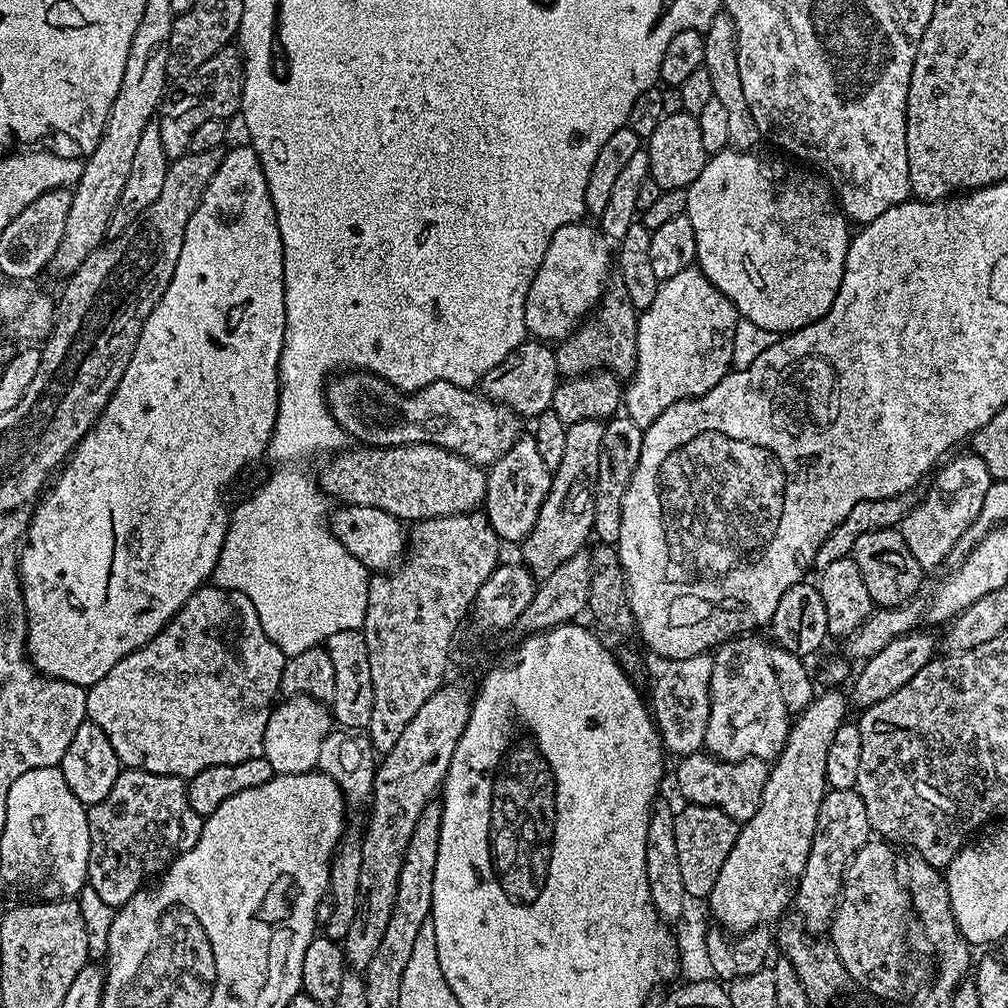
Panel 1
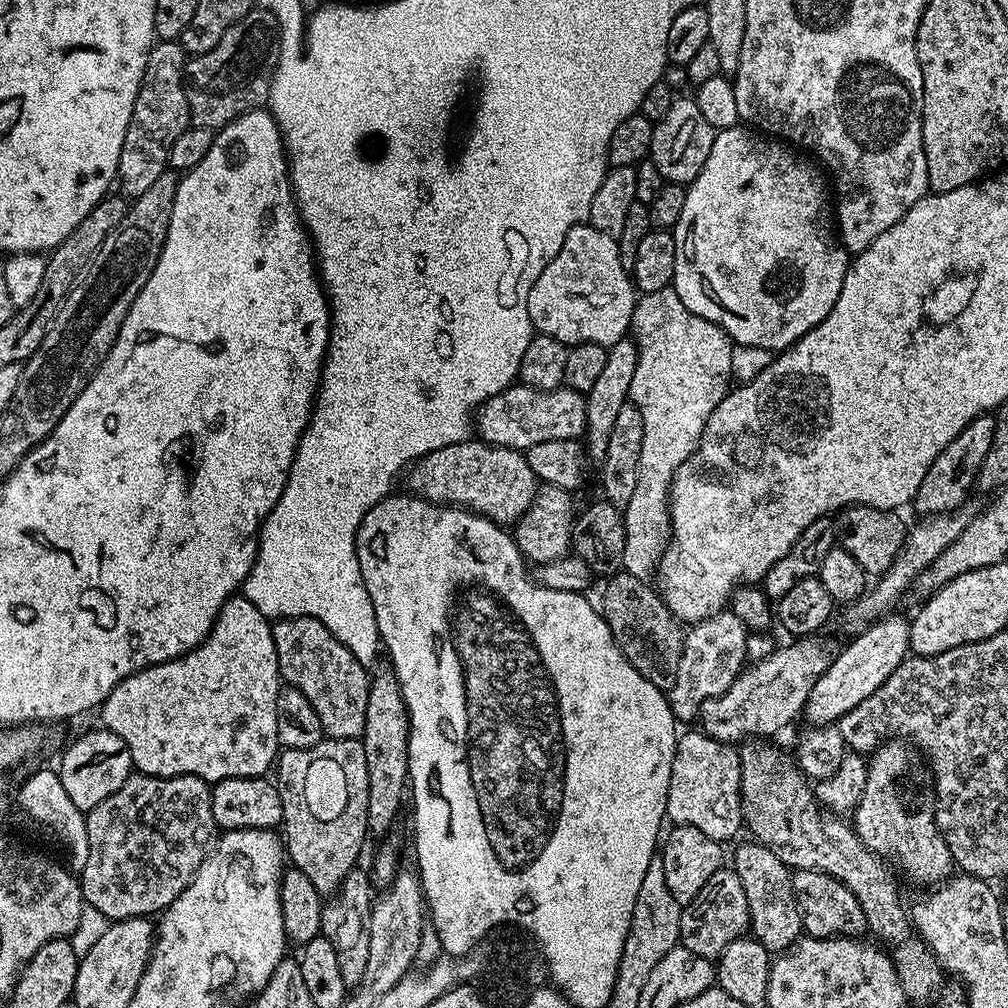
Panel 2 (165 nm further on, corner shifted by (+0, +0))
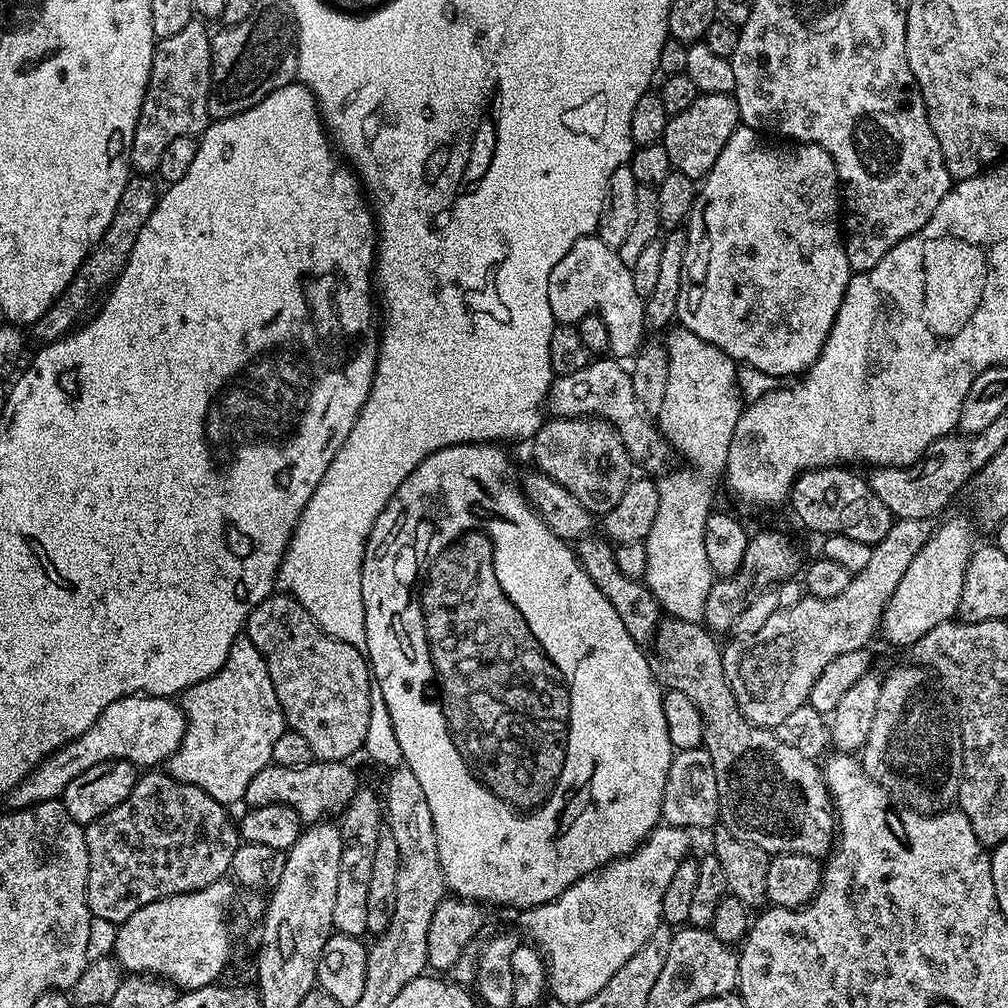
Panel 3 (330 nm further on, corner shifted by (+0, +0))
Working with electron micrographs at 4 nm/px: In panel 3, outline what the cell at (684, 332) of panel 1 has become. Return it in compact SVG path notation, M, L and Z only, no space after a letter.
M683 326L673 327L667 333L666 347L668 352L669 376L665 398L662 399L658 427L665 440L673 449L676 448L704 476L668 476L659 477L658 510L654 514L654 526L650 526L650 534L642 541L645 548L645 574L643 583L654 594L661 609L671 619L685 620L699 624L705 619L708 610L708 595L714 583L714 573L710 570L710 562L706 558L706 544L702 542L702 534L706 530L706 518L713 511L712 476L719 473L728 461L730 438L734 438L734 426L738 426L738 418L742 411L742 397L736 387L737 361L720 348L698 338L696 334Z

